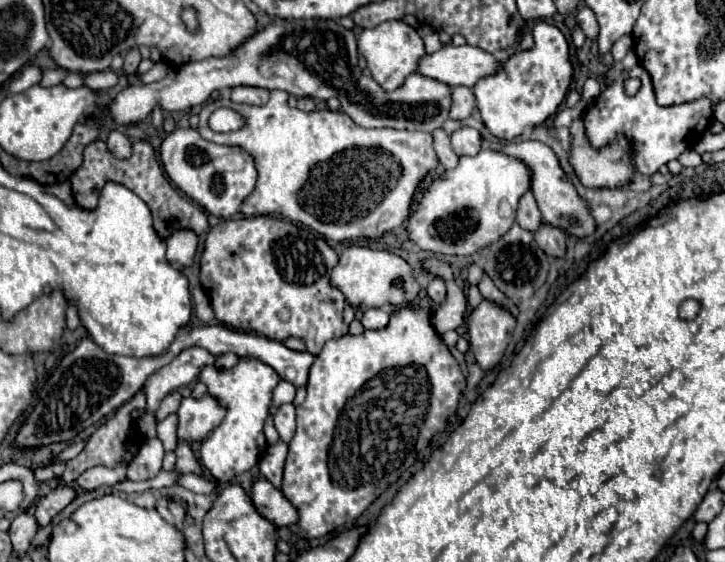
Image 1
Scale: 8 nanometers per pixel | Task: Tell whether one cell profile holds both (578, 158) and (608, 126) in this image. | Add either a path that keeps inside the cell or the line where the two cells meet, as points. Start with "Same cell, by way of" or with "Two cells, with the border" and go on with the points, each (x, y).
Two cells, with the border (582, 118), (586, 139), (597, 150), (606, 148), (620, 135), (623, 135), (629, 141), (630, 163), (637, 174)

